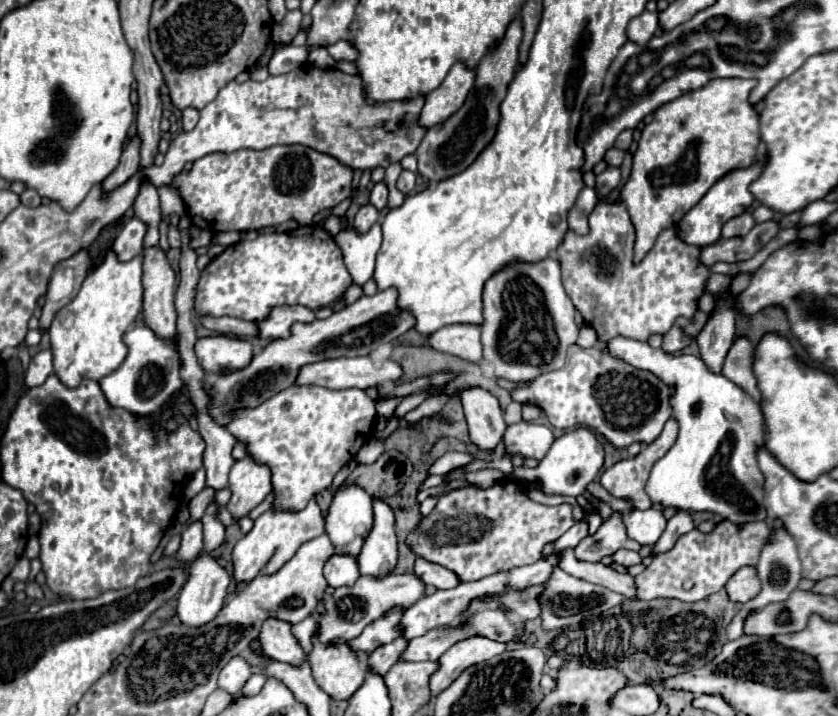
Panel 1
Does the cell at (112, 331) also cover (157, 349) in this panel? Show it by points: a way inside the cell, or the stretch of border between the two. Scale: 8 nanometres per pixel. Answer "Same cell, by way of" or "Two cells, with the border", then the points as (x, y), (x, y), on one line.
Two cells, with the border (98, 381), (102, 377), (114, 372), (114, 369), (117, 369), (118, 365), (125, 361), (128, 350), (123, 342), (123, 336), (132, 325), (137, 323)

